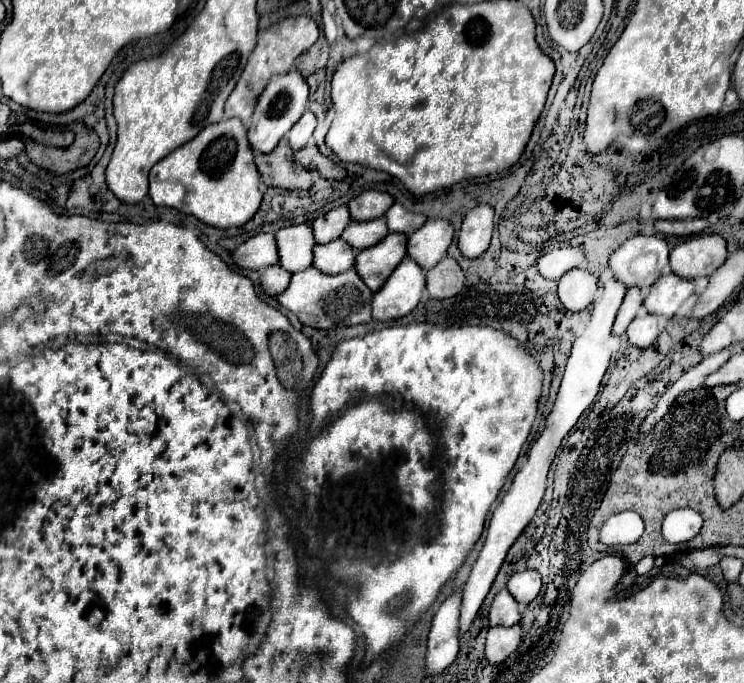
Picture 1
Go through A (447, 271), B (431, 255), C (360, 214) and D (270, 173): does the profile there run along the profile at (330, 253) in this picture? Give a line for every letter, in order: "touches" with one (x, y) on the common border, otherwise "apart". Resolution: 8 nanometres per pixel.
A: apart
B: apart
C: apart
D: apart

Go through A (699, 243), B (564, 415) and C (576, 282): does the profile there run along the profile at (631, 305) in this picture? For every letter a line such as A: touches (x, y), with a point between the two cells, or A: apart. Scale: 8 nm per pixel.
A: apart
B: touches (619, 307)
C: apart

